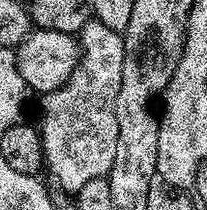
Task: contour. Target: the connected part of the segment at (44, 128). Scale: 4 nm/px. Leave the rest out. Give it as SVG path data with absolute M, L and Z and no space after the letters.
M89 19L84 29L78 33L80 45L80 64L70 74L70 78L56 92L43 93L40 104L40 122L38 129L41 145L44 148L44 164L57 180L63 191L74 194L91 182L93 178L105 178L114 166L114 154L118 154L118 118L116 103L118 90L122 86L122 62L124 61L124 37L119 32L102 26L98 19Z

